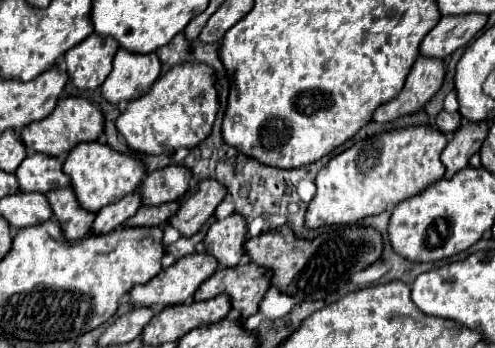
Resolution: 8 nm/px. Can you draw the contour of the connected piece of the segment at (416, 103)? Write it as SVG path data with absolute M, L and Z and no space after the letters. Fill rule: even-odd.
M419 56L411 74L407 76L407 82L405 82L403 90L399 92L399 96L381 104L375 110L373 120L375 122L391 122L403 114L417 112L443 86L443 78L445 78L443 60Z

